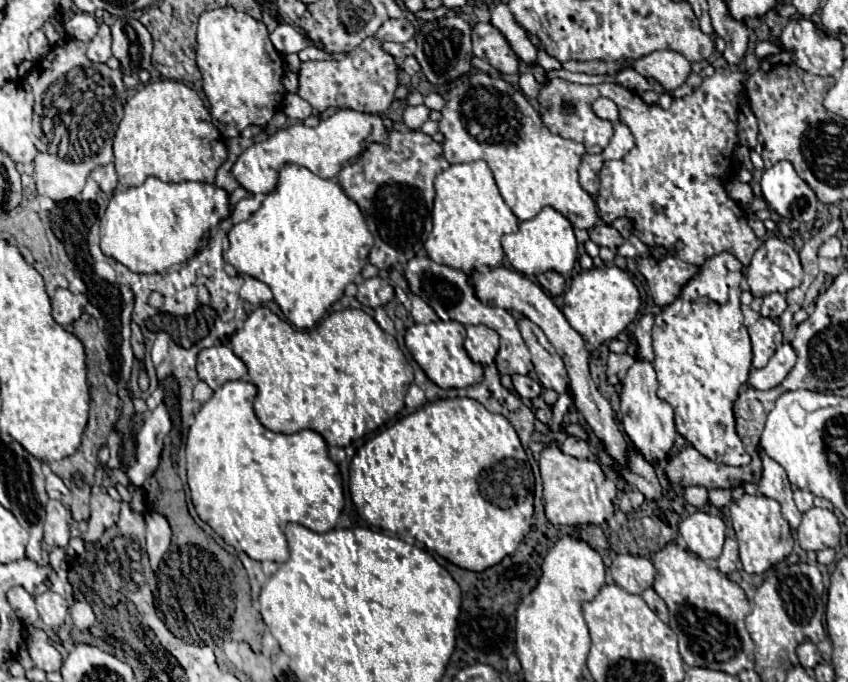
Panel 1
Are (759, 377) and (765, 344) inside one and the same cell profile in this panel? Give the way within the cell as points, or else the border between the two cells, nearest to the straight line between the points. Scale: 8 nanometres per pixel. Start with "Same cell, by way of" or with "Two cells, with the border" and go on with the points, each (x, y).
Two cells, with the border (753, 368), (763, 368), (770, 361), (770, 358), (774, 355), (774, 352), (777, 350), (777, 347), (779, 347), (779, 345), (783, 343), (784, 340)

